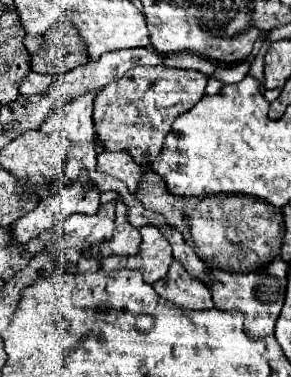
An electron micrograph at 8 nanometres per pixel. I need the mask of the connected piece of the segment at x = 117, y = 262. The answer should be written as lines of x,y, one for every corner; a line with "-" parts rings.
144,225
140,229
140,235
142,235
142,245
138,255
102,259
102,269
104,271
116,271
116,269
146,271
142,273
142,277
146,283
152,285
162,277
166,277
168,267
172,263
172,247
166,241
166,237
160,233
160,229
154,225

